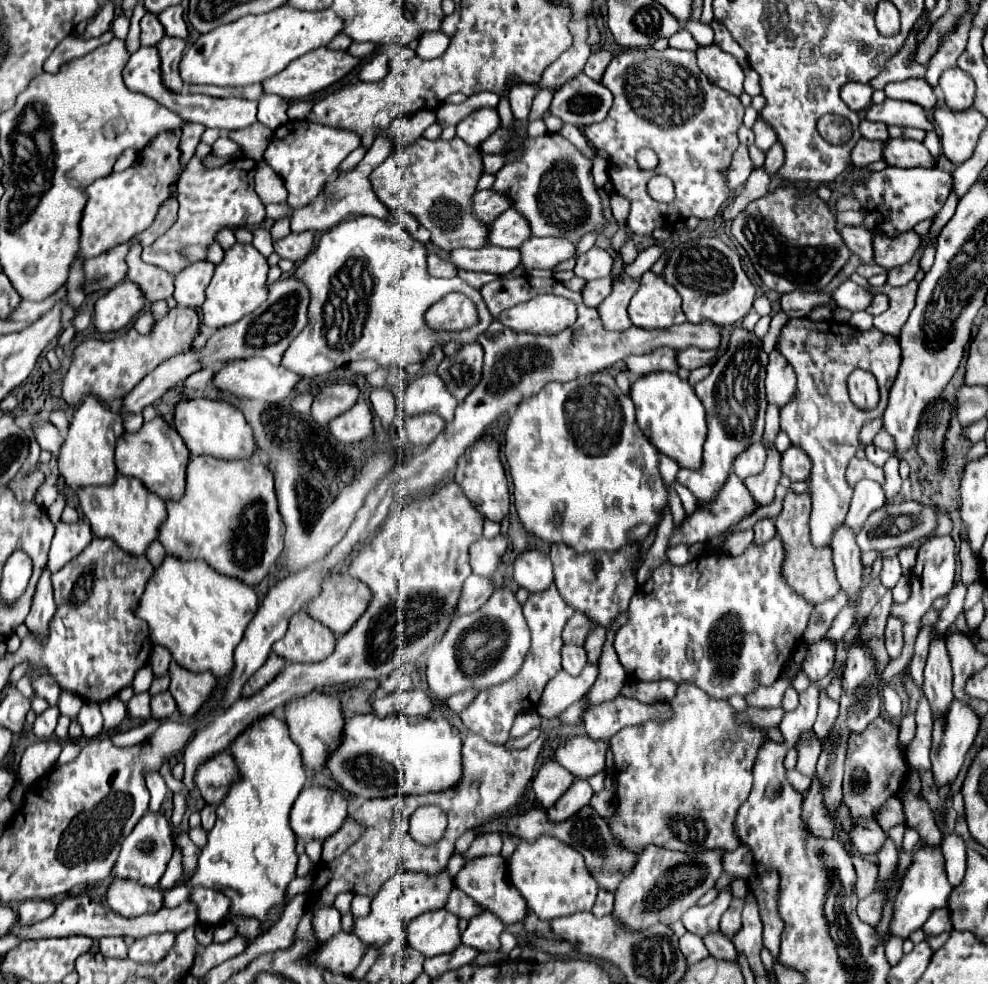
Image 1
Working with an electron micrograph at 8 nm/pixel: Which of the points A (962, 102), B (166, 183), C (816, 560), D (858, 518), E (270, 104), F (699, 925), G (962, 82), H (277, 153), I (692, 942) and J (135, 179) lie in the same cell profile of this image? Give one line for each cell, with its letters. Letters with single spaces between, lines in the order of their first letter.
A G
B J
C
D
E
F
H
I

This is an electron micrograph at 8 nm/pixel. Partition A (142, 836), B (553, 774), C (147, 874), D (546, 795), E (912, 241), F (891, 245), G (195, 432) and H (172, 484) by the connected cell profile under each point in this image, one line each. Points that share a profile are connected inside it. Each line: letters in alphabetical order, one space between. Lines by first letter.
A C
B D
E F
G
H

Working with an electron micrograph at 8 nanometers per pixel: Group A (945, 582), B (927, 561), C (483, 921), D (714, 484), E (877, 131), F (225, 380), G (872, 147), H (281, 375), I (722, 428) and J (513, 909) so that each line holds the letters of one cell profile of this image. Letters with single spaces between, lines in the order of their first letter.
A B
C
D I
E
F H
G
J

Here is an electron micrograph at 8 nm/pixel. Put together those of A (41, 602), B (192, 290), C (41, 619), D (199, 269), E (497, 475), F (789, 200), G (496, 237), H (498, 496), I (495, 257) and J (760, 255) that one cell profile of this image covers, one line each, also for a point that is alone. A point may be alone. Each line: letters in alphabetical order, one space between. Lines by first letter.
A C
B D
E H
F J
G
I

